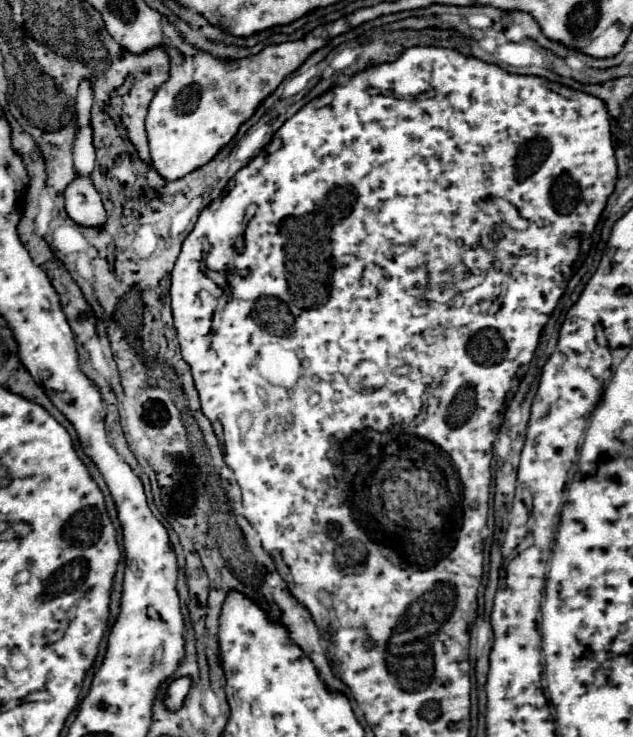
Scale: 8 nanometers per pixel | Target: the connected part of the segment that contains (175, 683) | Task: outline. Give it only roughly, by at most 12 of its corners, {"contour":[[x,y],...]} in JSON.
{"contour":[[187,677],[173,679],[167,685],[165,707],[181,709],[189,693],[191,681]]}

